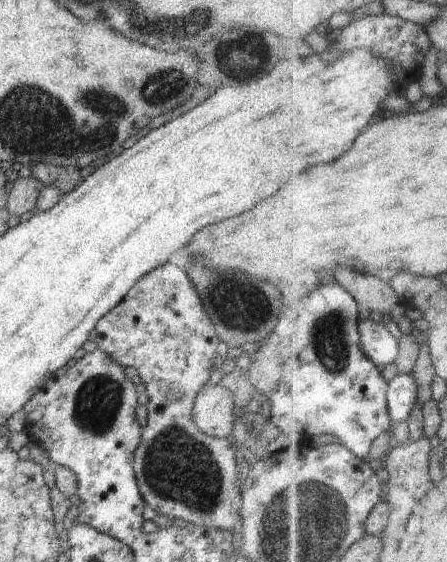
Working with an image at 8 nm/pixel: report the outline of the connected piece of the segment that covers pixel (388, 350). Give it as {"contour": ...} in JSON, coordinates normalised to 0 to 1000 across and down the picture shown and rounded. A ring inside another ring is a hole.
{"contour":[[[817,568],[801,577],[805,614],[817,632],[852,657],[877,644],[886,646],[893,632],[893,605],[864,584],[864,578]]]}

